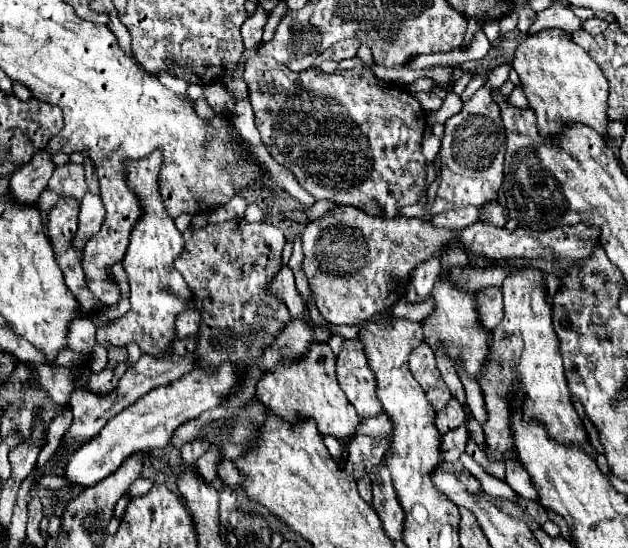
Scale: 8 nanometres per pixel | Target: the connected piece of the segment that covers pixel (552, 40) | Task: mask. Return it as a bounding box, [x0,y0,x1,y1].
[512,28,608,136]

